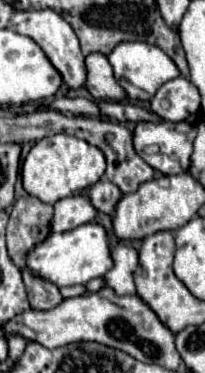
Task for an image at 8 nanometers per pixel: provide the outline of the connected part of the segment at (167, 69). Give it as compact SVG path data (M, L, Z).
M121 42L109 54L109 62L115 70L117 82L121 84L121 88L127 92L127 98L131 100L151 100L155 96L155 90L159 90L163 82L169 82L171 78L181 76L175 62L163 50L147 42Z

